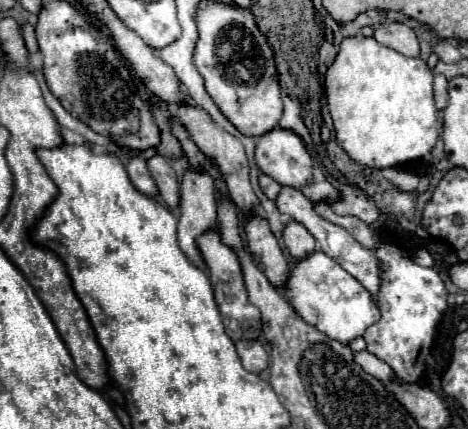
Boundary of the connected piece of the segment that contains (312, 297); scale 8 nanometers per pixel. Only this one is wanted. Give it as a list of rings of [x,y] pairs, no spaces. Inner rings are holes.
[[[314,251],[314,255],[298,261],[298,265],[290,271],[284,295],[306,323],[318,327],[318,331],[330,335],[330,339],[336,339],[344,345],[364,335],[364,331],[381,317],[370,293],[342,269],[339,263],[322,251]]]

